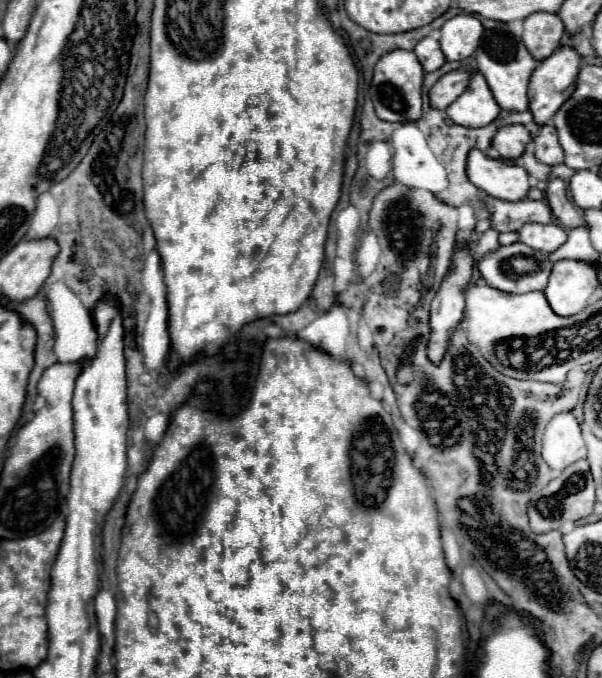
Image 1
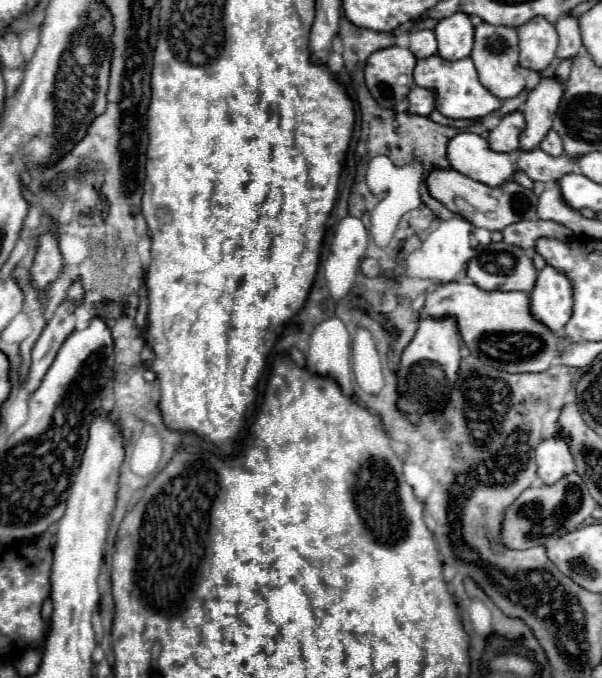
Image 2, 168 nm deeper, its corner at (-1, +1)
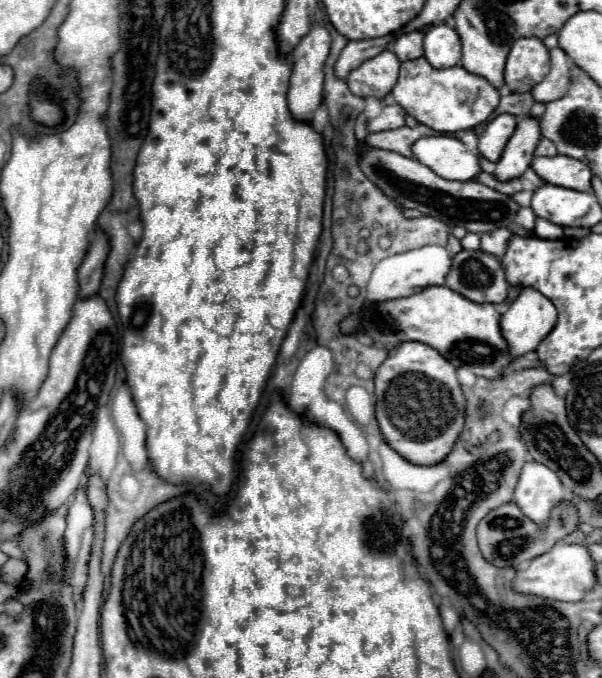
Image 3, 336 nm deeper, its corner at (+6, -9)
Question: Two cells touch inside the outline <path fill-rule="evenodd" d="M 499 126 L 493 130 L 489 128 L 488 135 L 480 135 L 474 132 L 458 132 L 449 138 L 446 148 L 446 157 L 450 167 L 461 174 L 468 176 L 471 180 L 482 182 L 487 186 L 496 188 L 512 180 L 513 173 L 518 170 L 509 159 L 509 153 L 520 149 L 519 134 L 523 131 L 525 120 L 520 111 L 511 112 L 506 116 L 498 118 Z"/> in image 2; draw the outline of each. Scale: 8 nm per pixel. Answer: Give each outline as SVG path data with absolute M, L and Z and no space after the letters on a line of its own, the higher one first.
M520 111L511 112L498 118L499 126L489 128L487 139L494 152L510 153L520 149L519 134L523 131L525 120Z
M464 130L449 138L446 157L451 168L468 176L471 180L482 182L482 184L492 186L492 188L496 188L496 186L512 180L513 173L518 170L518 167L509 159L509 153L491 150L487 136Z

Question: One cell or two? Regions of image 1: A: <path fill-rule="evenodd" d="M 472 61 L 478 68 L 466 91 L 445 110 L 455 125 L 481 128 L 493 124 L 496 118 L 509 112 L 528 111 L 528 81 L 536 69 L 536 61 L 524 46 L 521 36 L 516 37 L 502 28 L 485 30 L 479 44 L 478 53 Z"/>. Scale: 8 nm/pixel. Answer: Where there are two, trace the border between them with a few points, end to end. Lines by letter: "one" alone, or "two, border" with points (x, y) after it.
A: two, border (478, 72), (485, 78), (493, 98), (502, 113)

